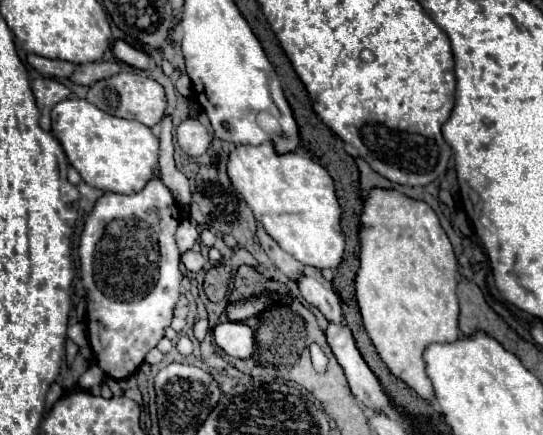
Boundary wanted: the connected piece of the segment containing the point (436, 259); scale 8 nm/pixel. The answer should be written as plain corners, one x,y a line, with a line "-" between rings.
373,188
363,204
361,216
361,250
359,250
359,272
355,278
357,302
363,314
363,326
379,352
379,358
387,364
391,374
413,388
421,398
433,402
431,380
425,372
423,350
429,344
447,344
459,338
459,302
457,302
457,260
453,246
443,232
435,212
419,200
413,200
397,190

